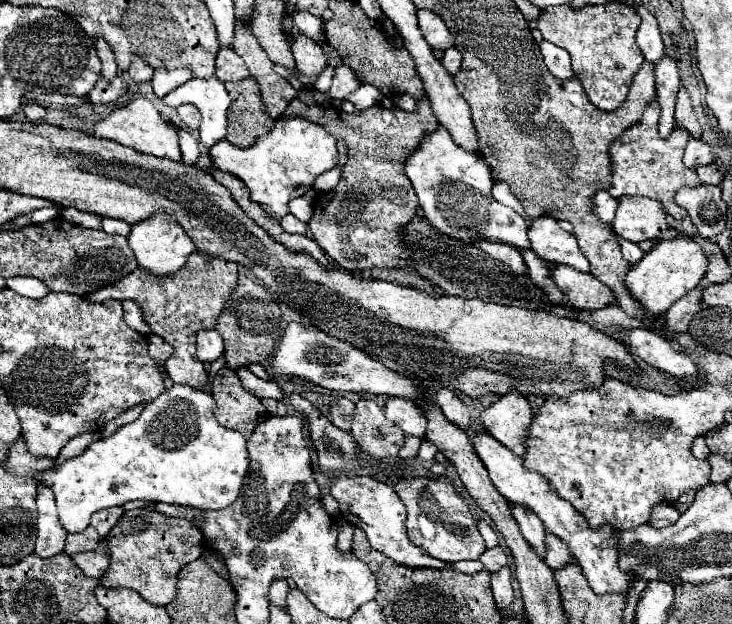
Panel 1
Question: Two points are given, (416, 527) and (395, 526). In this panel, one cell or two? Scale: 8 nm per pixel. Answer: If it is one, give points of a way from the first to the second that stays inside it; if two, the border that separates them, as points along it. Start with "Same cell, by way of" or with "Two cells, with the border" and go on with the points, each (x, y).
Two cells, with the border (393, 485), (395, 492), (405, 505), (407, 534), (413, 544), (424, 548), (428, 555), (443, 560), (443, 562), (453, 563), (479, 559)

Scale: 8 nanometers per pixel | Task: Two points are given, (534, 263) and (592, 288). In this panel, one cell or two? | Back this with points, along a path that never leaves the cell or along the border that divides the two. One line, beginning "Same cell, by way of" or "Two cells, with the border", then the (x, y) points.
Two cells, with the border (552, 265), (553, 280), (557, 283), (559, 290), (566, 296), (571, 308)

